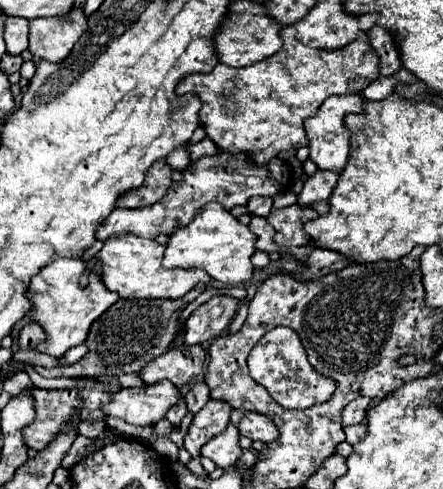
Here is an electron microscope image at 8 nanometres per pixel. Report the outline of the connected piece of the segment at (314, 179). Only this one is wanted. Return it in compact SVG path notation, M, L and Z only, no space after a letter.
M316 170L308 180L304 182L302 192L298 194L298 204L310 206L316 200L328 200L330 192L334 190L338 180L338 174L334 170Z

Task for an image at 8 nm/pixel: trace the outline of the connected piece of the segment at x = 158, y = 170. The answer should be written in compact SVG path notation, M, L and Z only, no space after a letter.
M162 160L154 162L154 166L150 166L144 178L144 184L140 188L124 192L118 198L116 206L118 208L140 208L140 206L150 206L150 202L158 202L172 184L170 174L172 174L172 168L166 162Z

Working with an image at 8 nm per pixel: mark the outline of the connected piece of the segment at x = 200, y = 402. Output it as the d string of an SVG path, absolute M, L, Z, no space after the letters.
M202 380L190 384L190 390L186 392L184 400L186 400L186 404L188 404L188 410L190 410L192 414L196 414L196 412L198 412L198 410L208 402L208 400L210 400L208 384L202 382Z

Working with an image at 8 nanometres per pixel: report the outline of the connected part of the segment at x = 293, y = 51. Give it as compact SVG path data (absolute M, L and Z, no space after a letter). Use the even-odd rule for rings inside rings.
M284 26L282 50L278 50L278 54L272 54L270 58L264 58L262 62L256 62L254 66L244 66L238 70L224 64L216 64L214 70L208 74L188 74L180 80L176 94L178 96L194 94L200 98L202 102L200 124L204 126L206 136L218 146L218 150L228 152L228 154L244 152L250 156L252 164L262 166L282 150L292 150L292 148L300 148L308 144L304 120L314 116L328 96L362 92L376 78L378 78L378 58L374 58L374 50L370 50L370 46L366 46L366 52L364 52L364 48L356 50L356 44L350 44L342 50L336 50L336 58L324 58L322 52L302 46L302 42L294 38L292 26ZM216 98L228 98L230 102L234 102L236 112L232 116L224 116L224 104L222 100L216 100Z

